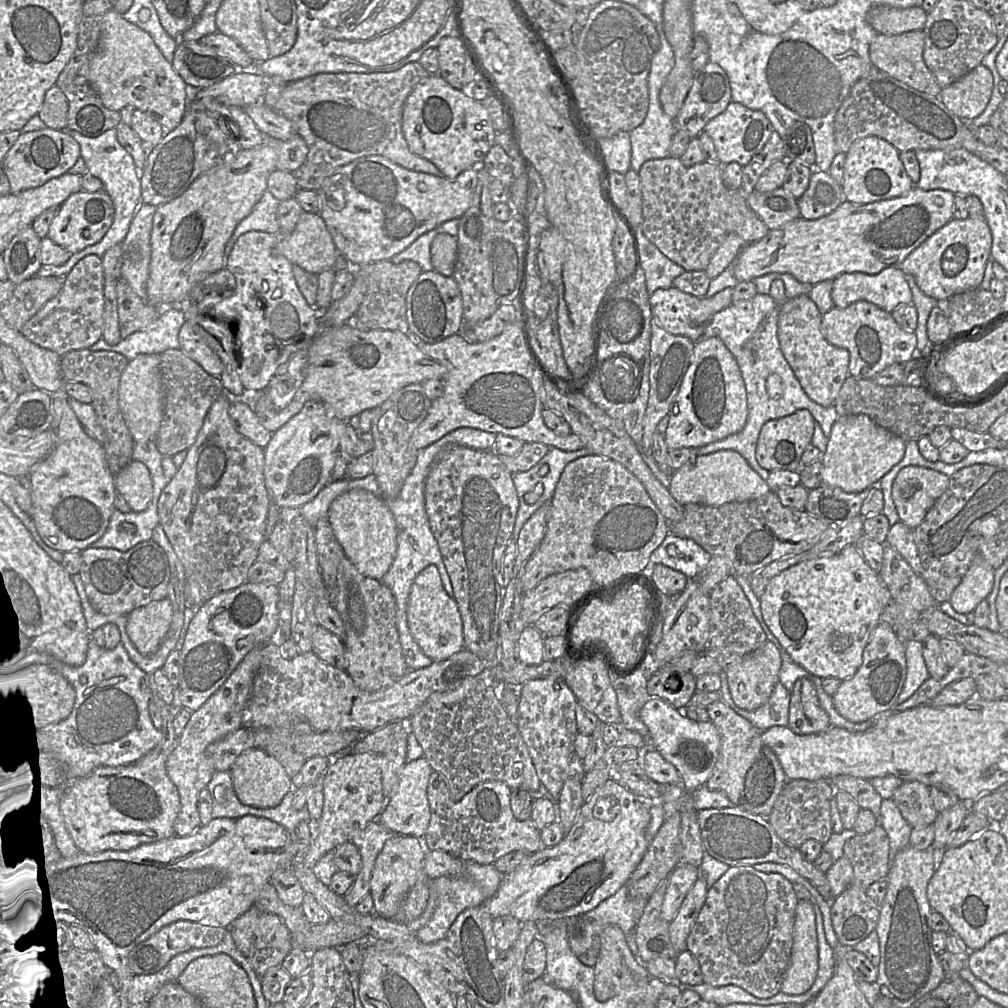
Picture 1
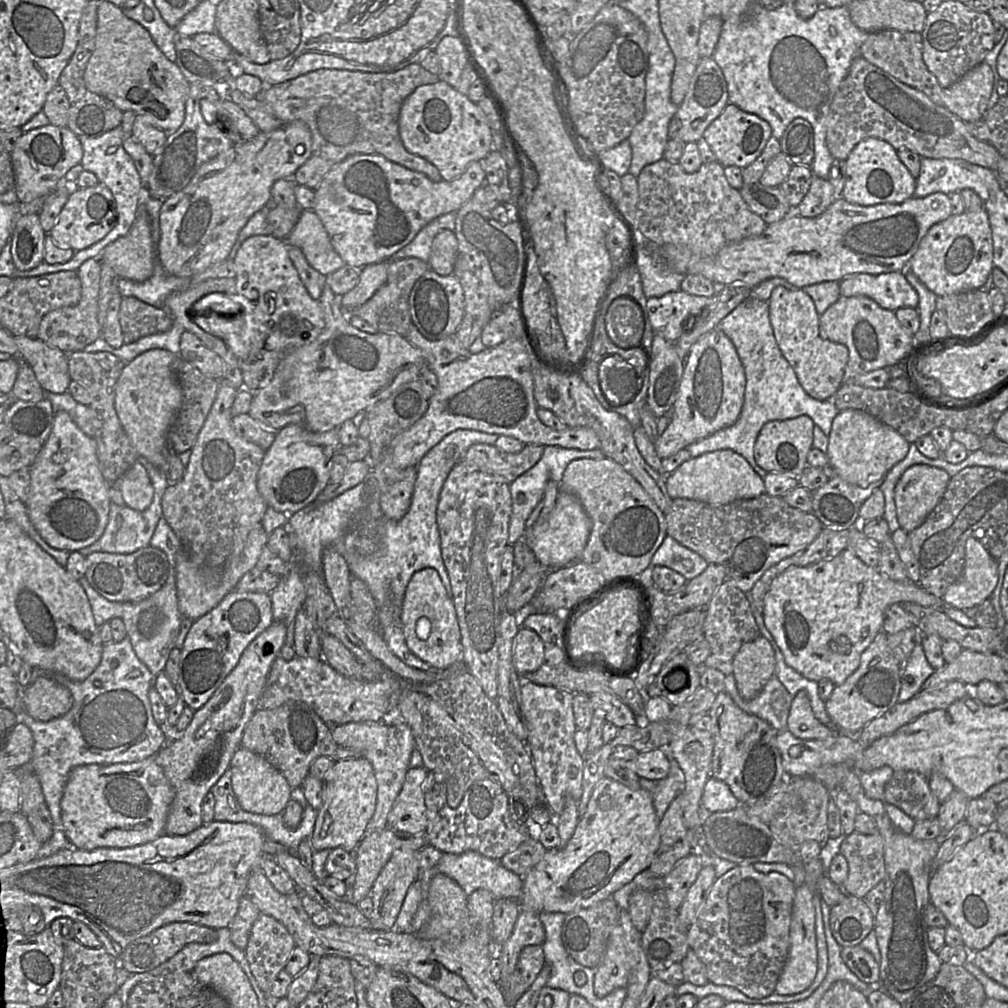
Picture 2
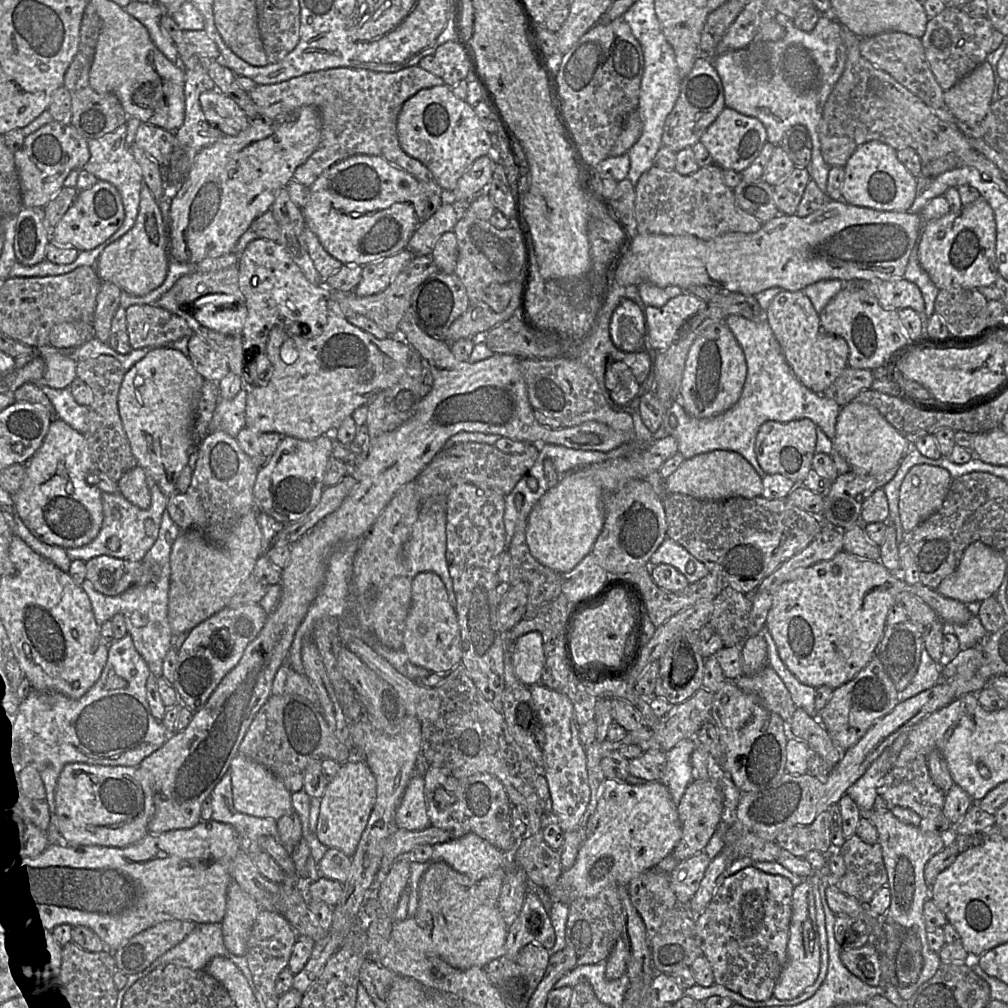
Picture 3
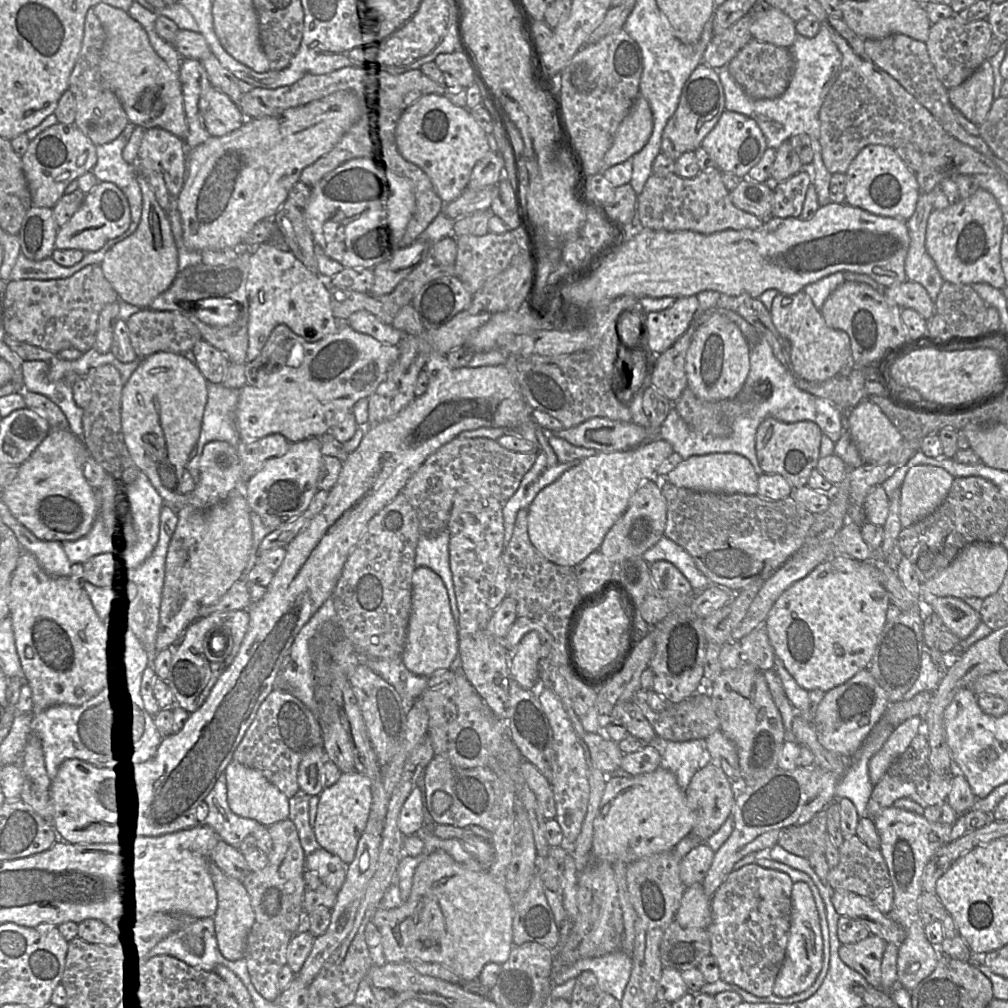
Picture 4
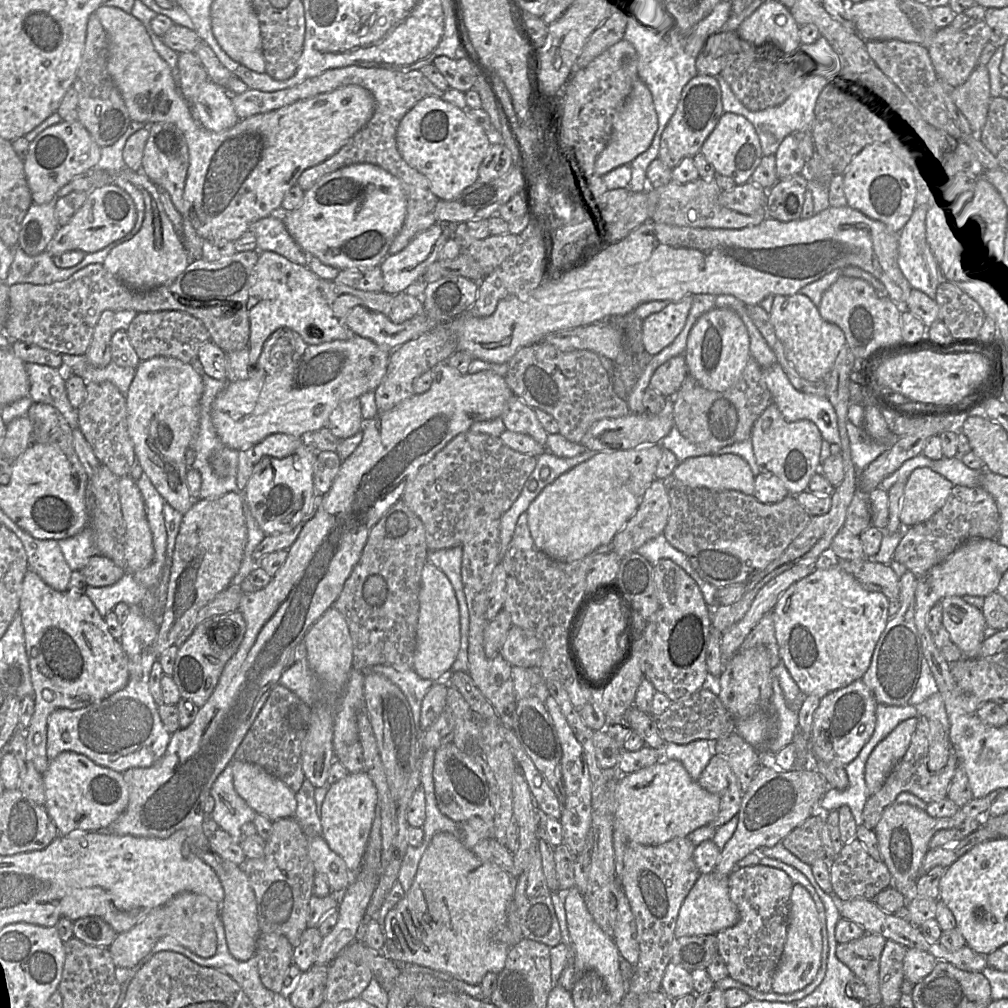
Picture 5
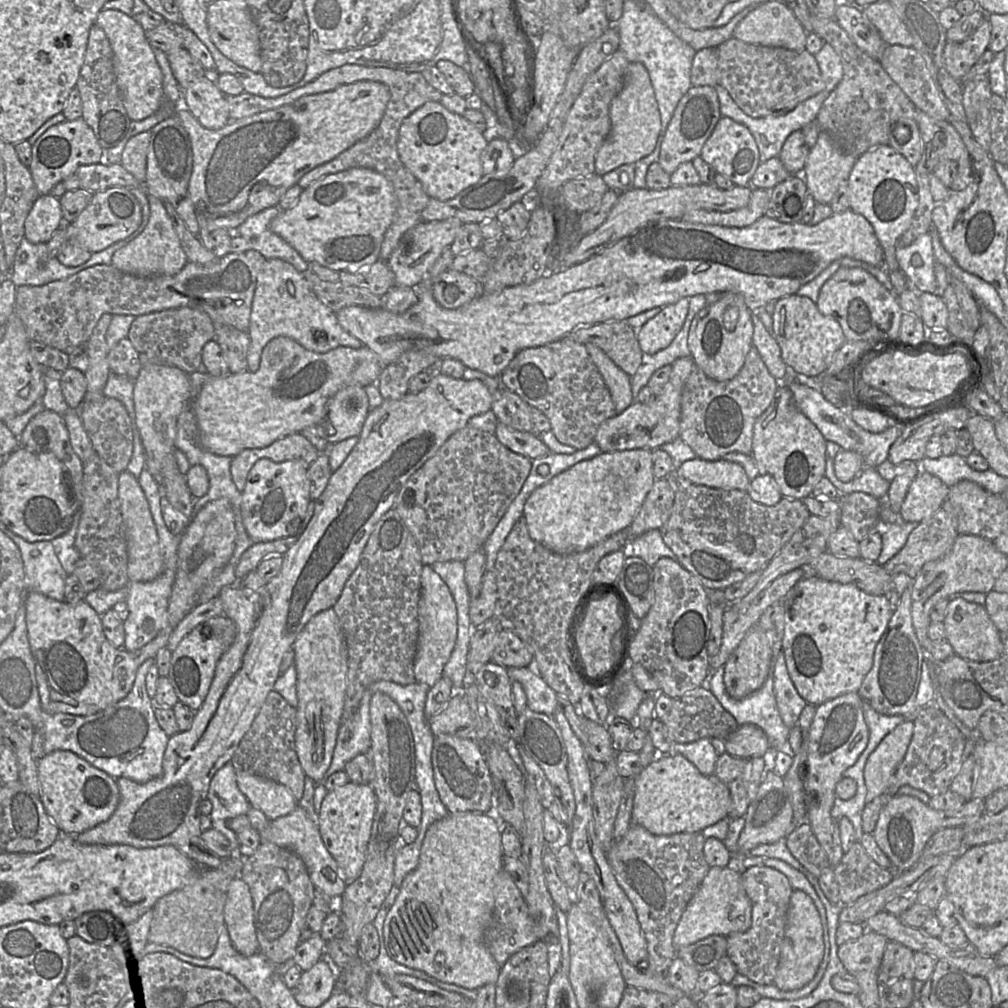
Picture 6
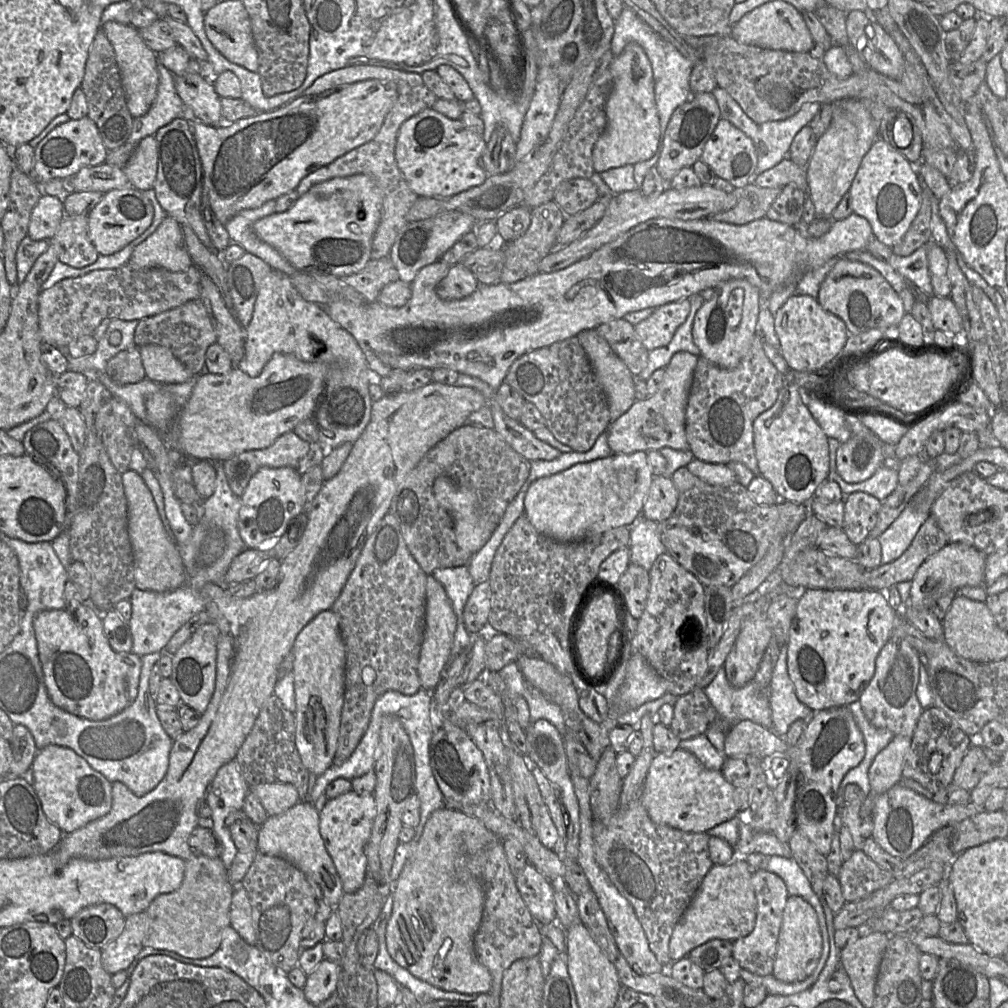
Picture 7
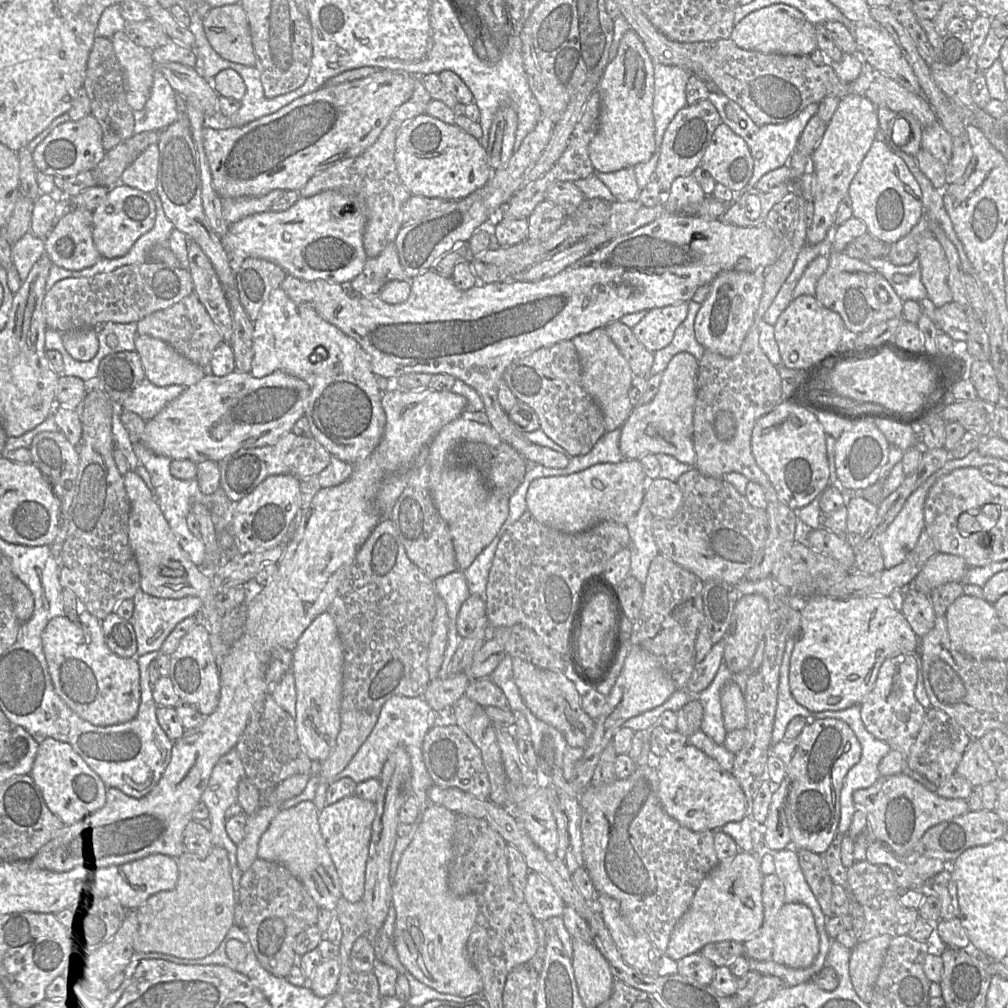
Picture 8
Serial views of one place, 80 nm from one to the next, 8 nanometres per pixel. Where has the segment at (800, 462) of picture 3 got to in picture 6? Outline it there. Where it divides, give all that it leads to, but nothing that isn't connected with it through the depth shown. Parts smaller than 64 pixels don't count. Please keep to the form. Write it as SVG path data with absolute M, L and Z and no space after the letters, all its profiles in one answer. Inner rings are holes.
M779 382L773 401L754 423L751 455L759 474L771 475L784 498L803 500L812 495L816 484L825 476L826 440L798 409L785 384Z

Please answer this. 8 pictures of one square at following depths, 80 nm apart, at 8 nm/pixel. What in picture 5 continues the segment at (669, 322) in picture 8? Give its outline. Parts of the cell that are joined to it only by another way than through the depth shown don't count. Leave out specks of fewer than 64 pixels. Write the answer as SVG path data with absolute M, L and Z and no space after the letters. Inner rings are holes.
M692 297L669 304L642 322L642 341L645 351L654 356L669 346L685 326L692 306Z

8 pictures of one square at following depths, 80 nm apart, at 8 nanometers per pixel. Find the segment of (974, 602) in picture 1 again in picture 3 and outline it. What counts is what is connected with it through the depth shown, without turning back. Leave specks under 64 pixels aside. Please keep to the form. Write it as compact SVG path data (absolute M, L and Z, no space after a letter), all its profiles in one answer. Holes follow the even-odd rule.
M972 542L964 550L956 570L944 578L935 590L944 597L958 600L964 604L974 601L982 602L995 595L1003 581L1006 565L1003 551L989 547L982 542Z

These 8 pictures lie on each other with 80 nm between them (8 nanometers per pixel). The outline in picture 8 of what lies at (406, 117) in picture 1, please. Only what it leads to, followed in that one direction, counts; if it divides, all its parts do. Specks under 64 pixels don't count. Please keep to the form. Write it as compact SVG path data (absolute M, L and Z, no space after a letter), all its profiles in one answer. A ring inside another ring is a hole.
M427 114L419 115L405 123L397 133L394 162L397 173L412 196L458 201L485 186L493 170L487 163L486 150L479 141L455 124L446 124Z

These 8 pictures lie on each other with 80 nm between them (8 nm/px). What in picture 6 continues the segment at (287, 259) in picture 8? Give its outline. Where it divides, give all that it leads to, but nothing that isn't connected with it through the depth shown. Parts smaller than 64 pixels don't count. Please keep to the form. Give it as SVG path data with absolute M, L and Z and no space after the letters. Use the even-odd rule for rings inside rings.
M352 168L313 182L303 190L291 209L281 211L271 221L270 228L308 263L317 262L337 272L357 273L379 260L384 235L393 221L395 211L394 189L384 176L366 168Z

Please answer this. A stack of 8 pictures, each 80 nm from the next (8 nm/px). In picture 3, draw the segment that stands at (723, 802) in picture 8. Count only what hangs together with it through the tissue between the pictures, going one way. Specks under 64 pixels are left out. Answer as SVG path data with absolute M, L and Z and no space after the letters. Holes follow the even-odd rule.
M605 779L599 788L597 807L588 820L586 837L578 850L575 863L570 869L562 872L557 883L547 888L547 892L554 902L570 905L579 897L593 897L605 888L627 886L632 879L654 868L671 854L681 836L682 825L677 804L661 781L632 785L623 781Z

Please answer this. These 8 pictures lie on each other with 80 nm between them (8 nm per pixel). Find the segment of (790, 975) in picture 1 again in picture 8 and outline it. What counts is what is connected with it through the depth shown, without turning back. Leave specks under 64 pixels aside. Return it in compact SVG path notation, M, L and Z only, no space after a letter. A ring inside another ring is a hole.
M784 904L778 913L772 960L799 969L809 967L819 953L820 938L809 907Z

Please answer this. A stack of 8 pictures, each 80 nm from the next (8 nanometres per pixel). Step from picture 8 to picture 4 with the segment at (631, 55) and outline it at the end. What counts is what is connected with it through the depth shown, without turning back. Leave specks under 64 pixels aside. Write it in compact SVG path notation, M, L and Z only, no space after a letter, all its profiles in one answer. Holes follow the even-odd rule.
M641 95L620 123L613 142L604 155L604 168L620 164L639 152L653 130L653 116L648 101Z

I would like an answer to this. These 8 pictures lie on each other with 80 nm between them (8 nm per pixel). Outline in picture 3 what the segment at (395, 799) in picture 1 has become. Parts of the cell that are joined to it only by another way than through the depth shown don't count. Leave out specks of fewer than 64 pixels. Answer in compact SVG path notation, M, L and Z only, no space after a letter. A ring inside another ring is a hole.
M414 773L395 811L394 824L404 830L420 831L429 828L426 810L424 776Z

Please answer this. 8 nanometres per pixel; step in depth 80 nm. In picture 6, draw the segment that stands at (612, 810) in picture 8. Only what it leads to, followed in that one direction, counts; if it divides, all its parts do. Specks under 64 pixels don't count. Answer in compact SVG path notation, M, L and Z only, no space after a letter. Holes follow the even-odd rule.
M631 823L625 836L613 842L606 853L618 884L636 911L646 939L649 965L643 971L666 974L676 957L673 945L675 929L710 869L703 853L705 840L701 832L654 835L641 825Z

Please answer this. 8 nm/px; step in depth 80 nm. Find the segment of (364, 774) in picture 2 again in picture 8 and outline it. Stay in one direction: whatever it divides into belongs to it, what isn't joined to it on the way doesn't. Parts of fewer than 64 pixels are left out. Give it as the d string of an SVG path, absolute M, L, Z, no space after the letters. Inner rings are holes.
M357 795L326 805L319 812L321 835L340 880L341 896L349 902L360 901L364 894L366 864L375 815L375 802L361 799Z

